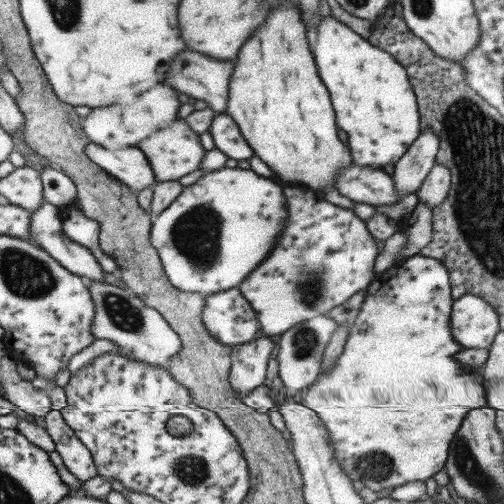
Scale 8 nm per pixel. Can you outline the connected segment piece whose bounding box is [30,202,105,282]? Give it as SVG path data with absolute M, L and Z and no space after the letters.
M44 202L38 210L32 212L30 216L30 240L36 246L44 249L52 258L56 259L60 265L67 268L79 277L85 278L86 281L94 280L94 282L105 282L102 265L98 263L98 259L83 246L80 246L77 242L72 242L64 230L62 230L62 218L60 216L60 208L50 203Z

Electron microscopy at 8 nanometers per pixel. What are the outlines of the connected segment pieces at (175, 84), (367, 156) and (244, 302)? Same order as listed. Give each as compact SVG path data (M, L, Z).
M184 50L174 58L164 82L178 93L184 92L189 97L206 101L215 113L222 114L226 113L228 106L228 88L232 72L234 60L214 59L196 51Z
M332 14L320 18L316 32L313 57L328 89L336 125L348 134L352 162L374 168L393 167L421 134L418 99L406 69L390 53L371 45Z
M239 288L205 296L202 322L214 339L233 347L251 342L260 330L256 311Z

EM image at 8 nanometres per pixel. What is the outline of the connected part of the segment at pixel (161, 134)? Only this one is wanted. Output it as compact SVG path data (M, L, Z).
M178 118L172 124L168 124L166 128L160 129L138 146L148 157L157 182L178 181L182 176L200 169L206 150L200 143L199 135L191 130L190 126L186 124L186 120Z

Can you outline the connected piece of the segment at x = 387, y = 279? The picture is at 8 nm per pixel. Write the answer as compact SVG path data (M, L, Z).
M418 254L403 261L395 262L390 268L377 273L365 289L365 297L360 312L349 330L349 337L335 368L326 375L322 375L320 372L316 383L303 392L301 404L314 410L323 421L324 428L328 428L334 453L337 454L336 459L340 461L340 465L348 472L348 476L352 481L360 480L366 487L375 491L387 488L395 489L404 486L408 482L426 483L427 480L435 477L444 468L446 458L449 456L450 442L452 442L454 434L460 430L462 422L465 422L466 414L470 410L474 411L475 409L488 407L486 389L484 389L484 380L481 373L471 374L455 358L455 355L460 353L463 347L452 335L452 327L450 327L452 304L449 272L440 260Z

